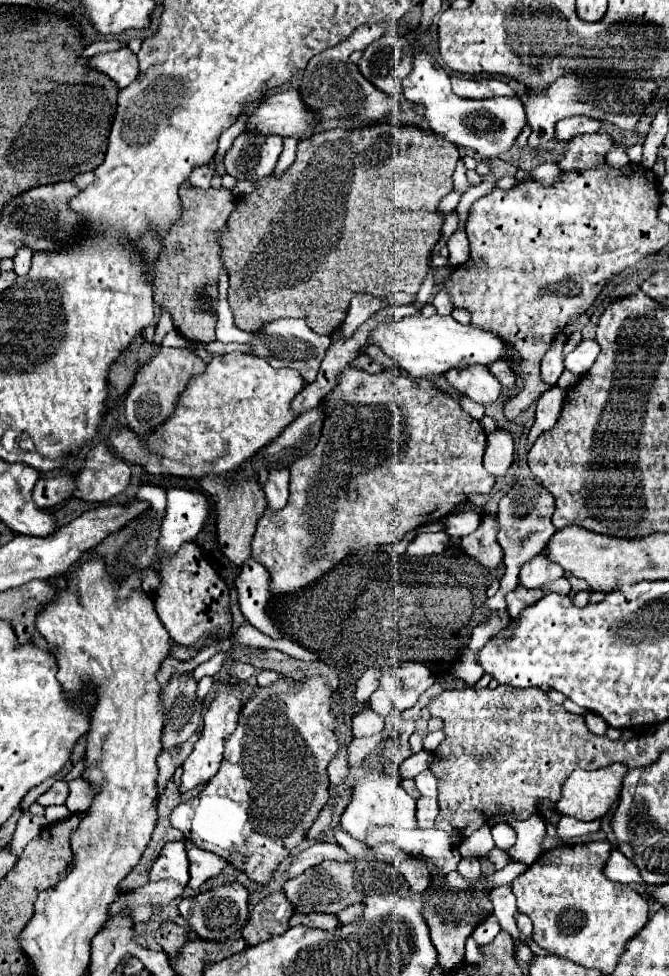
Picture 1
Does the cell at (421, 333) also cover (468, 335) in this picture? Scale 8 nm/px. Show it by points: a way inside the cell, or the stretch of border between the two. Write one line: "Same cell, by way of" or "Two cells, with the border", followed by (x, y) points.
Same cell, by way of (444, 334)

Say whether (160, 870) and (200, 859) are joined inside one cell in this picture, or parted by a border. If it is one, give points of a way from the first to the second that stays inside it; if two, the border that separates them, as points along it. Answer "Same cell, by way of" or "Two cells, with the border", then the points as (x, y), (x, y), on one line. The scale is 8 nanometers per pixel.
Two cells, with the border (187, 841), (186, 844), (190, 875), (188, 885)

